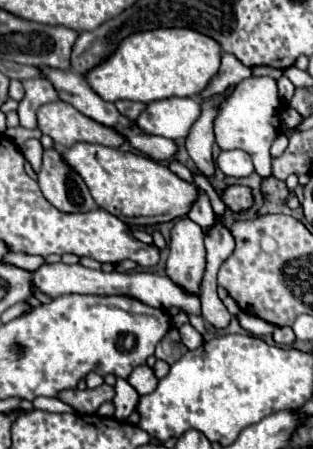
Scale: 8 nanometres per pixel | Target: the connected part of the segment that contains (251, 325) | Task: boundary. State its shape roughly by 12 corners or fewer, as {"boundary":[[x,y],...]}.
{"boundary":[[238,314],[242,328],[254,336],[266,336],[274,332],[274,324],[250,316]]}

